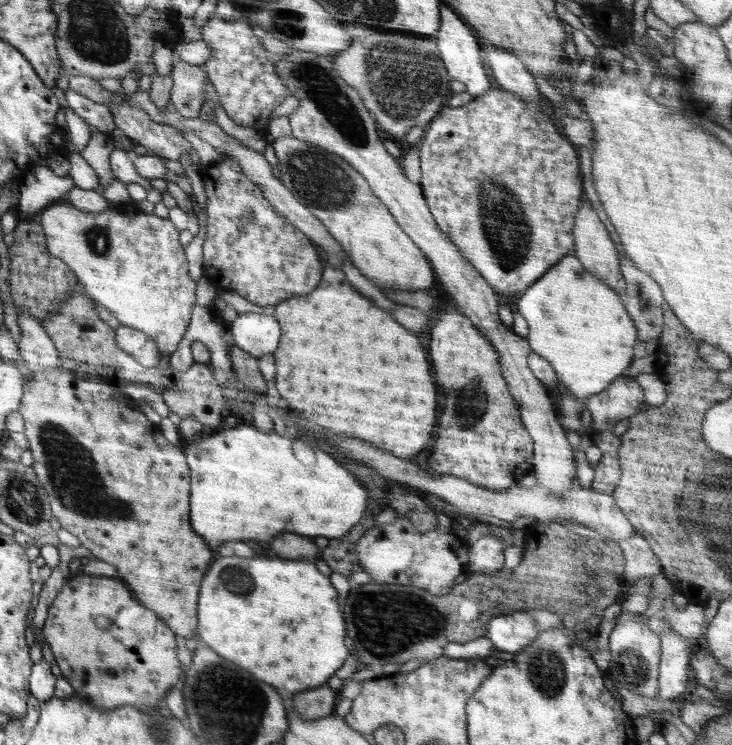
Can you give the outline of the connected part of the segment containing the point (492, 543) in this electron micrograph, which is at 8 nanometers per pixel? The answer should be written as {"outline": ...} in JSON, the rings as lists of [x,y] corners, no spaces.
{"outline":[[[495,533],[486,535],[468,547],[468,574],[494,574],[504,567],[505,546]]]}

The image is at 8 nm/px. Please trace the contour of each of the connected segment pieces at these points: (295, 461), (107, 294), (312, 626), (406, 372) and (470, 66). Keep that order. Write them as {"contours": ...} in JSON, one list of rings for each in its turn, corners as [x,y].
{"contours":[[[[242,419],[235,428],[224,427],[220,431],[207,432],[203,435],[202,439],[192,443],[182,444],[181,447],[190,469],[190,524],[193,531],[207,542],[209,548],[215,554],[218,552],[219,546],[225,544],[225,542],[228,542],[229,540],[245,542],[248,540],[248,544],[250,544],[252,540],[270,542],[274,536],[284,534],[284,532],[294,532],[294,534],[298,535],[306,534],[306,536],[312,536],[312,538],[324,536],[329,539],[345,535],[354,524],[358,524],[358,520],[362,518],[362,514],[364,514],[366,510],[366,502],[369,503],[369,500],[372,500],[372,496],[369,495],[366,487],[362,486],[362,482],[360,482],[356,476],[352,476],[346,468],[342,468],[340,464],[336,464],[336,460],[334,460],[330,454],[318,450],[318,458],[316,458],[314,452],[312,452],[312,448],[310,448],[310,450],[308,450],[308,448],[300,448],[300,454],[302,454],[304,458],[296,458],[296,452],[294,452],[294,440],[284,438],[284,436],[278,435],[275,431],[272,431],[272,433],[260,432],[260,430],[257,430],[248,419]]],[[[70,203],[58,205],[51,204],[50,206],[47,206],[43,209],[42,214],[39,215],[38,220],[45,232],[45,241],[48,252],[52,256],[56,256],[60,260],[63,260],[70,267],[70,270],[77,276],[80,286],[91,300],[94,300],[97,304],[112,312],[112,314],[119,320],[120,324],[135,328],[136,330],[151,336],[162,355],[172,355],[188,328],[191,319],[191,310],[196,304],[195,288],[197,287],[196,282],[190,278],[188,261],[185,257],[185,248],[182,248],[182,245],[180,244],[179,230],[174,226],[174,223],[170,219],[161,218],[154,214],[129,214],[122,211],[120,212],[115,208],[105,210],[104,212],[84,212],[78,210]]],[[[215,556],[199,588],[197,634],[203,644],[222,658],[236,662],[262,682],[274,688],[282,686],[292,694],[326,684],[326,680],[334,676],[352,651],[344,646],[346,626],[338,610],[338,592],[308,560],[268,560],[264,556],[228,556],[218,560]]],[[[324,267],[320,284],[306,296],[294,296],[294,298],[287,298],[281,303],[275,306],[274,316],[276,320],[282,324],[282,338],[278,343],[277,349],[272,353],[274,362],[276,364],[276,390],[280,392],[280,396],[284,400],[288,400],[290,408],[298,410],[306,420],[312,420],[320,426],[326,426],[326,428],[332,428],[334,432],[346,432],[354,438],[360,438],[360,440],[368,440],[372,442],[376,448],[380,450],[388,450],[392,452],[394,456],[400,456],[400,458],[410,458],[414,454],[418,454],[426,442],[432,438],[432,432],[434,432],[434,426],[436,426],[436,406],[438,406],[438,400],[436,400],[436,384],[434,384],[434,378],[432,378],[432,368],[430,368],[430,362],[426,358],[426,352],[424,348],[420,346],[418,338],[408,332],[406,328],[402,328],[386,310],[374,306],[368,298],[356,294],[346,282],[344,282],[344,276],[342,270],[332,267]]],[[[441,3],[439,8],[440,27],[438,27],[438,30],[434,34],[438,54],[451,78],[465,84],[466,92],[471,94],[473,98],[476,98],[492,87],[488,81],[486,70],[484,70],[484,62],[482,62],[484,55],[482,53],[480,40],[473,34],[472,28],[446,4]]]]}

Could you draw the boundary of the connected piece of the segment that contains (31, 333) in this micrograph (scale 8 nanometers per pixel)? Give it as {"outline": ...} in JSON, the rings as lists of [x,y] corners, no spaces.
{"outline":[[[24,311],[17,316],[17,322],[21,332],[17,347],[32,374],[50,372],[54,368],[62,369],[57,348],[39,320]]]}

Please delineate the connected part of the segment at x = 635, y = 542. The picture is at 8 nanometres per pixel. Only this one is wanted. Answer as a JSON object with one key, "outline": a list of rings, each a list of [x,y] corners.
{"outline":[[[636,530],[633,537],[619,539],[617,543],[625,556],[624,577],[634,584],[641,577],[659,576],[660,559],[654,554],[650,543]]]}

